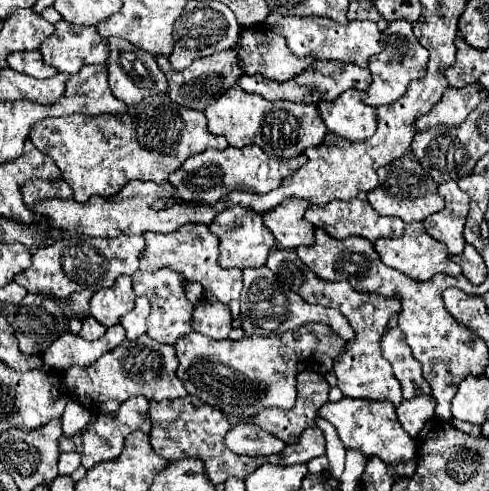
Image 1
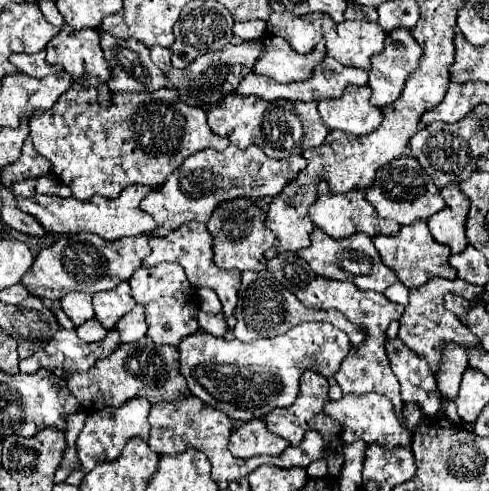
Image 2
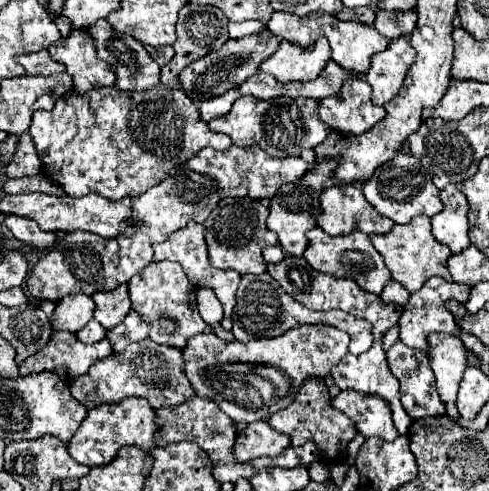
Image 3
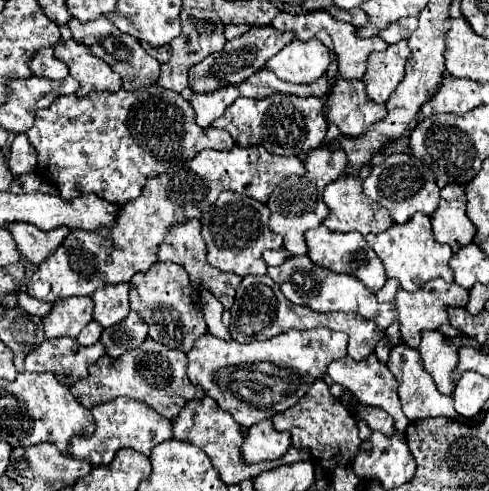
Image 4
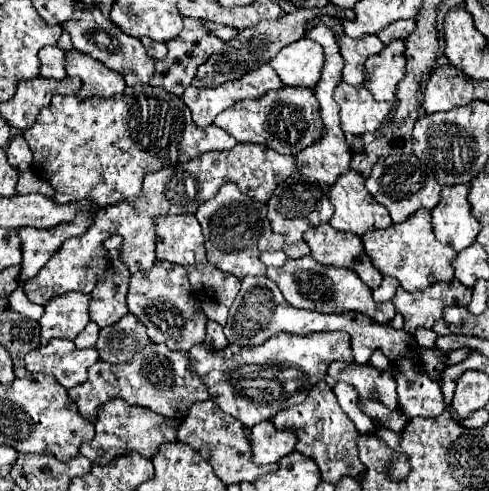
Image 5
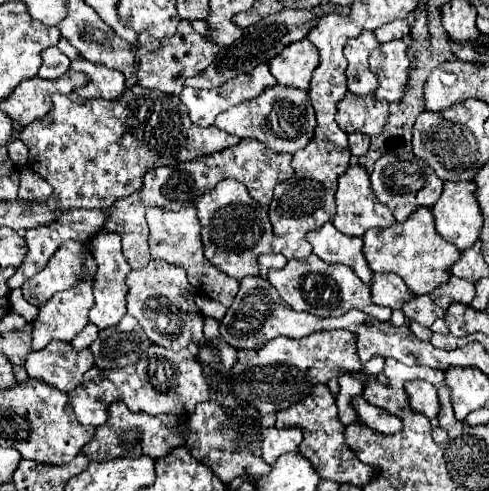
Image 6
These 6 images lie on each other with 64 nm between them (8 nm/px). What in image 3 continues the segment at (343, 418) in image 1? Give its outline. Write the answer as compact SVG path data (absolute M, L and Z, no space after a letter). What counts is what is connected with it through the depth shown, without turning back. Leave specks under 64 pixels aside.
M342 390L332 400L332 406L352 418L356 430L366 438L380 436L384 440L394 440L398 436L398 430L392 422L392 412L378 396L362 396L360 392Z

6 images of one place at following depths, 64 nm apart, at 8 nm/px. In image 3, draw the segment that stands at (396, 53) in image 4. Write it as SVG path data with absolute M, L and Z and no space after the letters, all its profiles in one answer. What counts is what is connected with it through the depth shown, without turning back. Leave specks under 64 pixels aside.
M404 36L390 42L384 52L372 56L366 80L372 86L372 102L376 106L384 106L396 96L414 58L416 52Z

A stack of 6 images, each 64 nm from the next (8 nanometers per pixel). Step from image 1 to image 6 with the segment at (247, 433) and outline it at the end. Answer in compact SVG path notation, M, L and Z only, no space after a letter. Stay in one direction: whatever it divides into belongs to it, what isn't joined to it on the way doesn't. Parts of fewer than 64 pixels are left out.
M260 428L260 444L262 444L262 460L274 464L278 456L286 452L296 452L302 440L302 432L296 428L278 430L278 428Z

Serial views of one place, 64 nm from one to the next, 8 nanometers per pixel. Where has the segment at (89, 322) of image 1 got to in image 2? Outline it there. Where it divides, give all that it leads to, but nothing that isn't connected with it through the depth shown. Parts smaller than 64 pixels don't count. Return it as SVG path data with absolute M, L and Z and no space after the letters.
M96 320L84 322L80 328L76 328L76 332L78 332L78 338L82 338L84 342L98 342L108 334L108 330L102 328L102 324L96 324Z

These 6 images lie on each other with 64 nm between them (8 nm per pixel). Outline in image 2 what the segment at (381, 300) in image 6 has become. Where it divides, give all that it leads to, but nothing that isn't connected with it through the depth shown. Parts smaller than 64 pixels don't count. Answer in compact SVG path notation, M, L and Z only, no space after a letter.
M392 284L390 288L386 288L386 298L396 302L396 304L408 304L408 288L404 288L404 284Z

